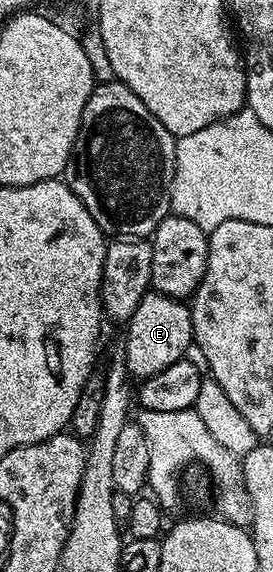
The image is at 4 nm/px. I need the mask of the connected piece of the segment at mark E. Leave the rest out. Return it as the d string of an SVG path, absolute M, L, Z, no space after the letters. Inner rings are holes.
M149 291L140 299L126 329L126 372L131 378L149 379L183 360L192 349L194 328L190 306L185 300Z

